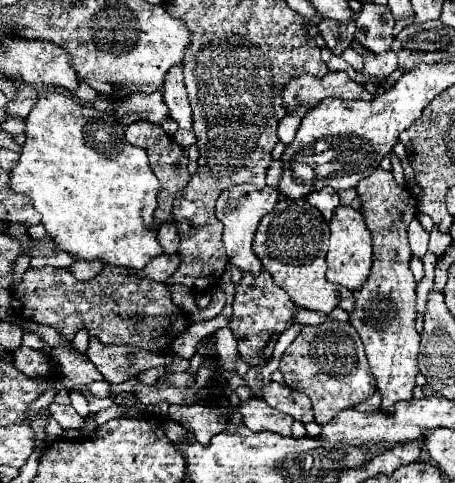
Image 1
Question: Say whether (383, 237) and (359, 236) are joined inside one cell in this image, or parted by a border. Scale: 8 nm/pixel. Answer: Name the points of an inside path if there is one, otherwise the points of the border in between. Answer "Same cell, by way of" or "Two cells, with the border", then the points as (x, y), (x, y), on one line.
Two cells, with the border (353, 291), (359, 290), (368, 281), (373, 264), (373, 238), (371, 232), (368, 230), (368, 227), (366, 226), (364, 215), (362, 213)

